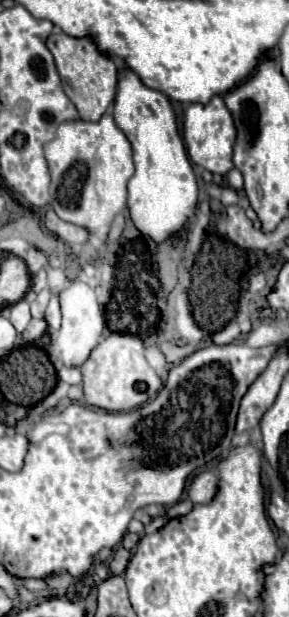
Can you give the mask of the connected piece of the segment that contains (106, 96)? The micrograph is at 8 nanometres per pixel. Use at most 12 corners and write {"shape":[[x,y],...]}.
{"shape":[[53,33],[63,91],[85,121],[99,121],[117,93],[113,59],[91,39]]}

